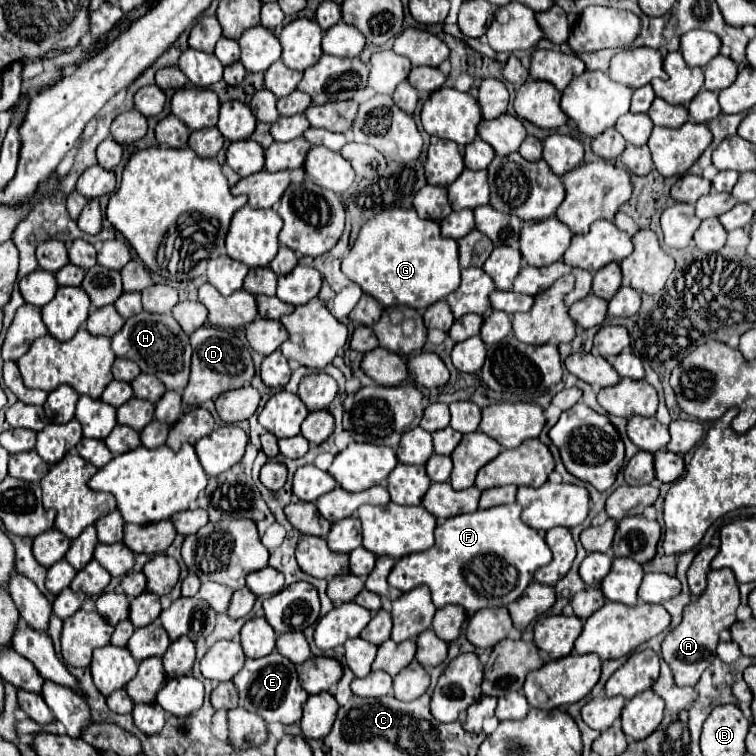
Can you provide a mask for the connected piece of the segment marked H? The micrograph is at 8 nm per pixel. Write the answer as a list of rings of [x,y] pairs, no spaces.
[[[141,311],[129,317],[119,333],[113,335],[111,347],[117,357],[133,359],[143,373],[155,375],[167,389],[181,391],[189,381],[189,365],[191,365],[191,345],[189,335],[181,331],[179,323],[173,315],[155,315]]]

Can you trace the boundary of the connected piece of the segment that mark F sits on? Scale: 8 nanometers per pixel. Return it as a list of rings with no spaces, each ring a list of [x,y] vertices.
[[[499,505],[445,519],[435,529],[435,545],[421,555],[399,559],[389,575],[389,585],[411,591],[417,585],[431,589],[433,605],[461,605],[471,613],[485,607],[507,607],[519,599],[533,581],[533,573],[551,561],[545,537],[521,521],[521,505]]]

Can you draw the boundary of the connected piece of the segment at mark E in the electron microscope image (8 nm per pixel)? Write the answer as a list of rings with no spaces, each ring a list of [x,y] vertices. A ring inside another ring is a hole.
[[[277,651],[261,659],[247,659],[245,667],[233,677],[233,681],[237,685],[241,705],[247,711],[263,717],[267,723],[279,721],[283,725],[291,725],[301,719],[301,705],[307,699],[307,691],[299,685],[295,665]]]

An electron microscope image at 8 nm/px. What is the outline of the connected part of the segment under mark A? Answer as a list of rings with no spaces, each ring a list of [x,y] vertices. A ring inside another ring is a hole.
[[[717,569],[709,571],[707,575],[707,589],[703,595],[699,595],[693,603],[689,603],[683,611],[683,621],[667,633],[663,639],[663,659],[673,671],[675,685],[685,687],[699,681],[701,673],[713,663],[717,657],[715,649],[719,643],[719,633],[723,629],[729,629],[737,617],[735,611],[739,607],[739,583],[731,569]]]

